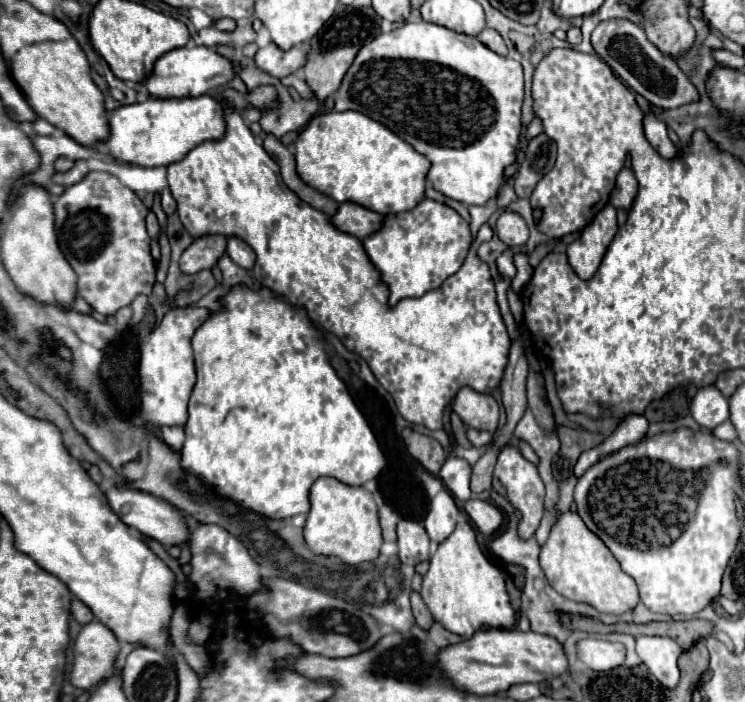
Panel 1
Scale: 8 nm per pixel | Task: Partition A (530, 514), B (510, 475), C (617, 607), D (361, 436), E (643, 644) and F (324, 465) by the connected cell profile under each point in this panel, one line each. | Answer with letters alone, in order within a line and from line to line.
A B
C
D F
E

